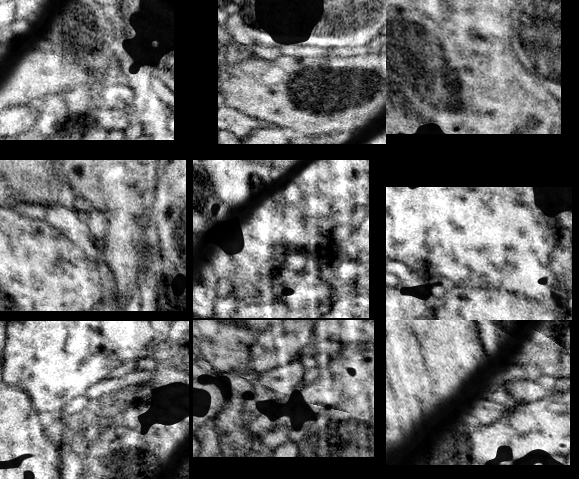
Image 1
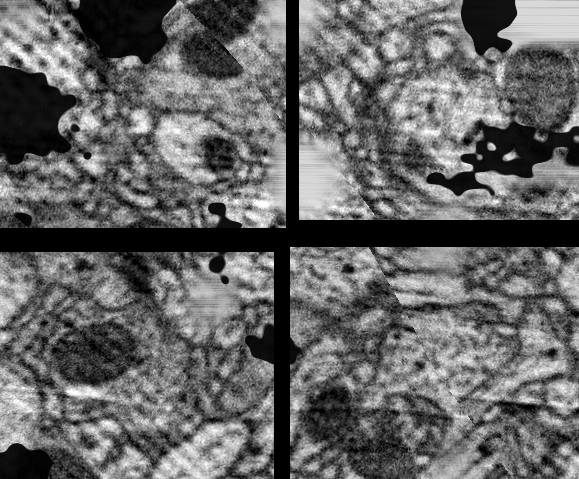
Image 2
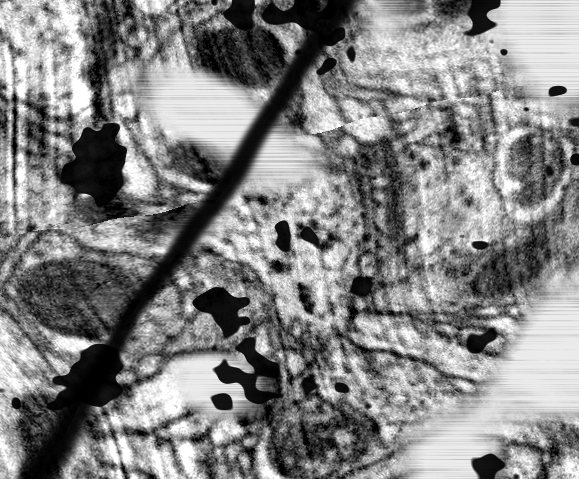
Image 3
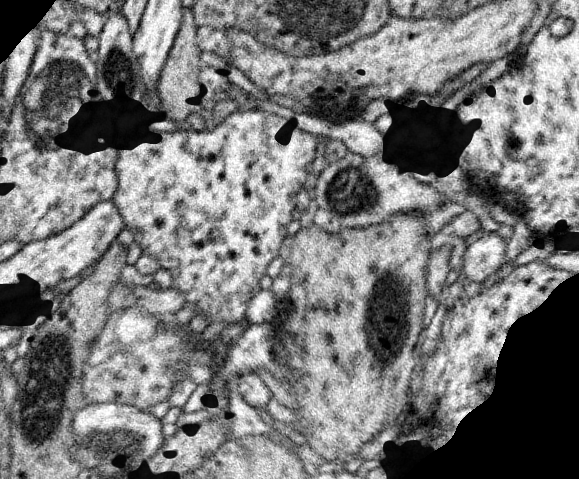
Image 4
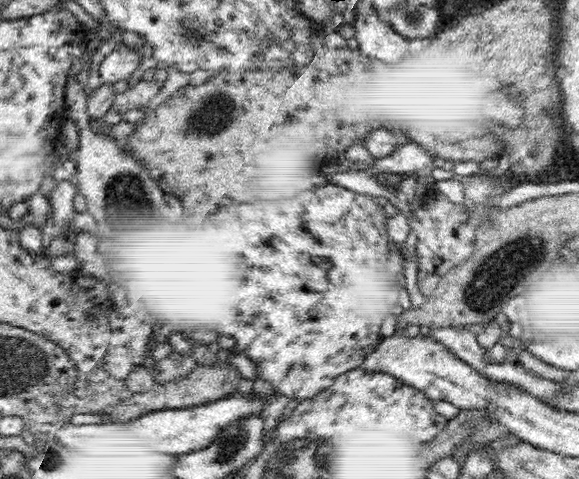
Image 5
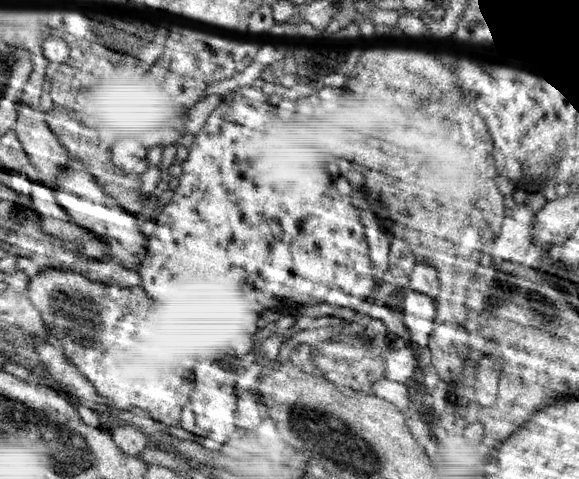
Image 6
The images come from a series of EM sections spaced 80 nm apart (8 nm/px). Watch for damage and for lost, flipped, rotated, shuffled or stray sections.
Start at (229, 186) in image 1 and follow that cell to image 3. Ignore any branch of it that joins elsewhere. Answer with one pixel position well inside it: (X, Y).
(193, 158)

